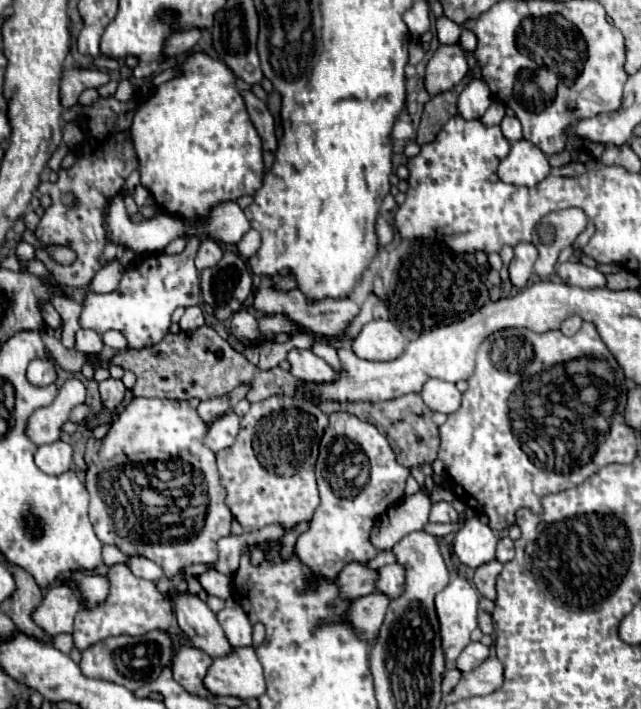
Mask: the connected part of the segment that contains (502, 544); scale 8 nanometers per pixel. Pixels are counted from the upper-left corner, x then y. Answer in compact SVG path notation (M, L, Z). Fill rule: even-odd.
M502 537L496 547L496 559L500 563L508 563L514 557L514 543L510 537Z

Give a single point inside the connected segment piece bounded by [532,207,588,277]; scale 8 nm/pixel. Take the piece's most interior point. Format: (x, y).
(558, 229)

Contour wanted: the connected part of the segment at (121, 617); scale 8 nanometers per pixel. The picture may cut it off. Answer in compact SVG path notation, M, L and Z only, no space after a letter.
M114 563L110 565L106 573L110 581L110 593L104 599L104 603L96 607L80 607L74 621L74 645L84 651L92 643L98 643L110 635L132 635L140 637L150 631L166 631L172 621L172 601L156 589L154 581L140 579L130 573L126 563Z

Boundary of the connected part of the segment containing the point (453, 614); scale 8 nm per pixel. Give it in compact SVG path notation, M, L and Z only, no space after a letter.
M454 577L436 595L442 647L450 663L470 643L470 633L478 625L478 601L478 591L464 577Z

